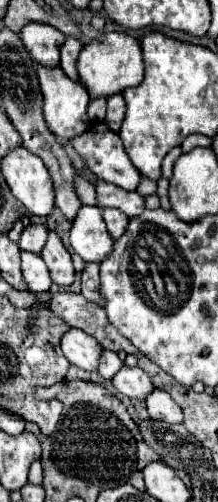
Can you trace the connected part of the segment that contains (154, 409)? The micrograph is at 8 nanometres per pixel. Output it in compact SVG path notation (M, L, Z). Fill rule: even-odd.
M154 390L146 398L146 406L148 406L148 414L152 420L162 420L162 422L170 422L170 424L182 424L184 422L180 406L164 390Z

